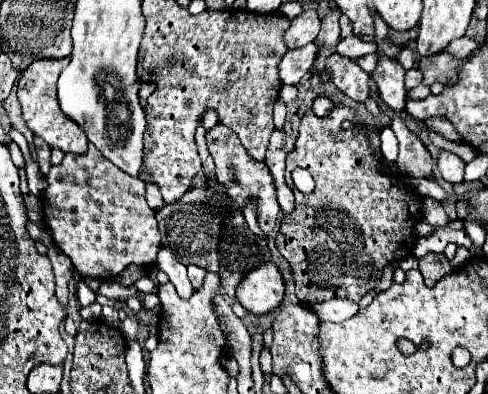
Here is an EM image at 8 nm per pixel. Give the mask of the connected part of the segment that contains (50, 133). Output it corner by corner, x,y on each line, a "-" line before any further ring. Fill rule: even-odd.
41,58
31,62
17,82
17,88
19,88
17,98
23,108
23,118
35,136
41,136
51,148
83,154
87,150
89,140
85,138
85,132
81,130
81,126
77,126
77,122
69,122
69,118
61,114
61,108
57,102
57,78
67,64
69,64
69,58

